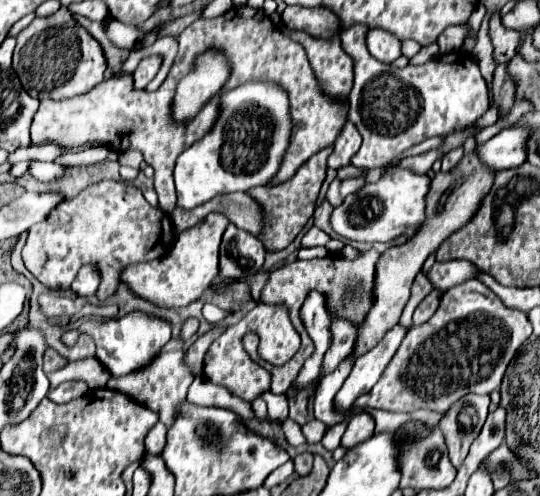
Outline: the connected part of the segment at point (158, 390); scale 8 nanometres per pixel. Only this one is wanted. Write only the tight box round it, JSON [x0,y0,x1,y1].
[108,352,193,426]

